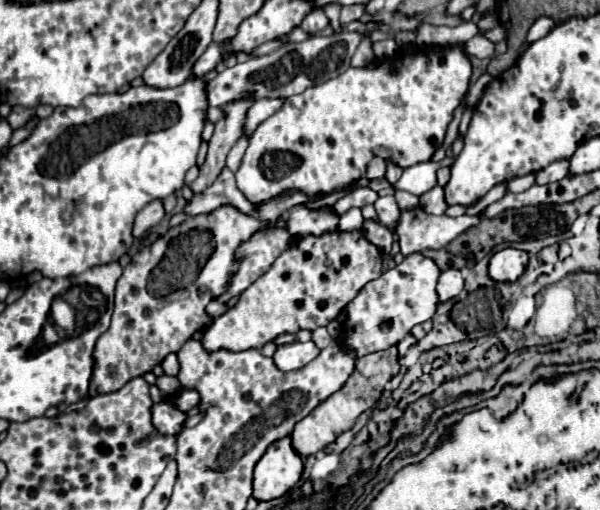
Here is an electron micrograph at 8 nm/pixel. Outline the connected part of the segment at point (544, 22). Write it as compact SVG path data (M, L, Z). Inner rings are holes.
M542 16L534 22L534 26L530 28L528 32L528 42L536 42L538 38L542 38L544 34L547 34L551 29L555 27L554 21L546 16Z

